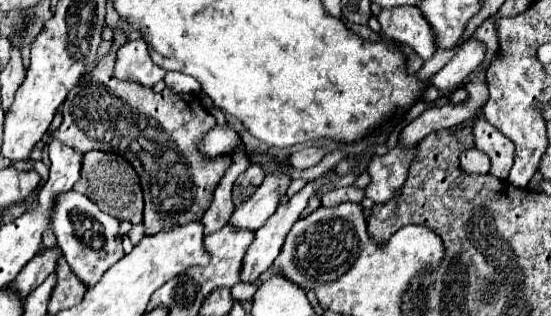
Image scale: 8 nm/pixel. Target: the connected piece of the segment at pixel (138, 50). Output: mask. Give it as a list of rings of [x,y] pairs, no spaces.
[[[139,38],[139,40],[127,42],[117,52],[115,74],[121,80],[137,80],[145,86],[153,86],[155,82],[163,80],[167,72],[163,68],[157,68],[157,64],[153,64],[153,60],[147,52],[145,40]]]

